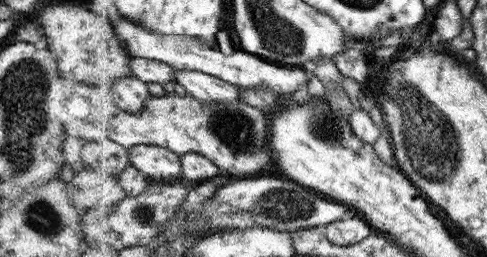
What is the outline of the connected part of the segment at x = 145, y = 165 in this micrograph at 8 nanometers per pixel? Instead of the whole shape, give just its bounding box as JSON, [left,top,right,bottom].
[130,145,183,182]

